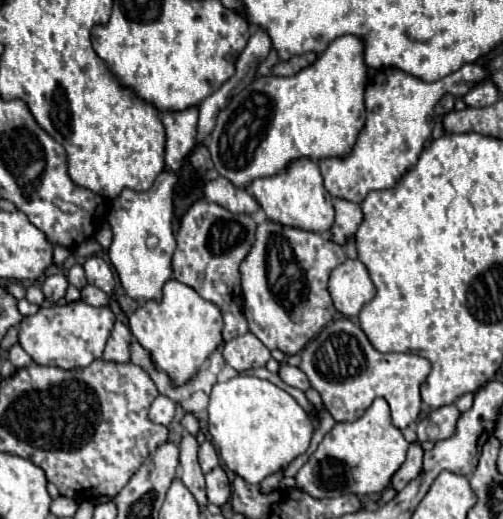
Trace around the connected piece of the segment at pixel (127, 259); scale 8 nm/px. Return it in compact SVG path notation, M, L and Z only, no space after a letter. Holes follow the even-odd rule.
M163 171L155 179L151 191L137 193L137 191L125 189L111 203L107 219L113 229L113 243L107 251L107 255L121 279L125 293L135 301L157 301L159 303L163 283L167 283L171 279L171 257L175 251L175 237L173 237L173 229L171 229L175 181L177 181L175 173ZM151 229L157 229L157 239L159 239L159 243L153 249L147 247L147 237L149 237Z

